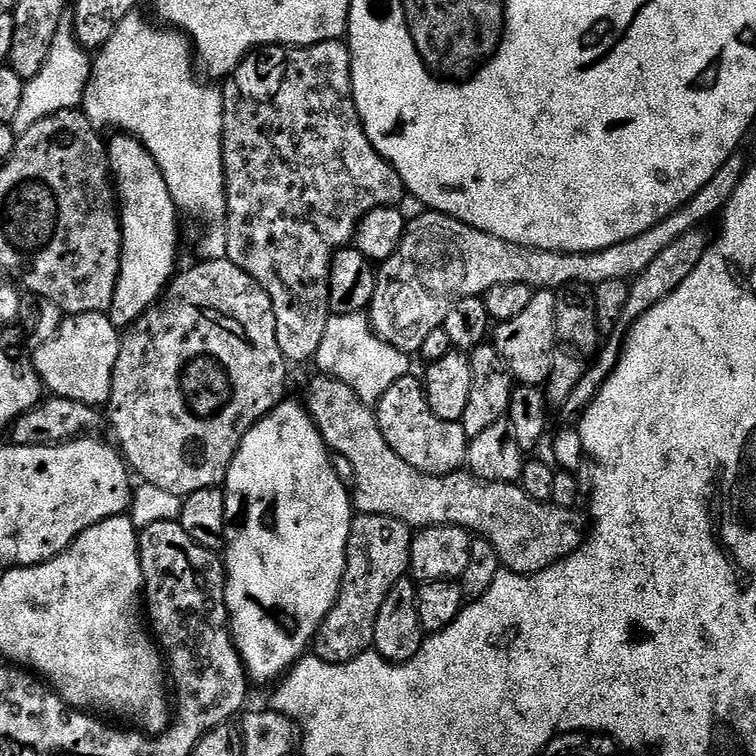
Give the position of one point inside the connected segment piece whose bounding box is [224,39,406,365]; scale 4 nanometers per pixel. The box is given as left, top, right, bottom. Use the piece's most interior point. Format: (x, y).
(300, 172)

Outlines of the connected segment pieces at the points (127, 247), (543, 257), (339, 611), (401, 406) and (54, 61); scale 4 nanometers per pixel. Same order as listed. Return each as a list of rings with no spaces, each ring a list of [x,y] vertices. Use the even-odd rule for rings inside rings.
[[[131,134],[113,136],[116,137],[112,141],[109,139],[106,147],[108,149],[108,169],[112,171],[120,209],[122,254],[120,255],[120,273],[114,290],[114,298],[106,315],[111,318],[117,328],[124,330],[164,295],[164,290],[171,284],[172,277],[177,275],[176,255],[180,252],[180,220],[182,221],[182,216],[166,186],[166,178],[162,178],[162,170],[158,166],[158,162],[154,162],[150,150],[146,150],[144,143]]]
[[[737,154],[728,159],[722,170],[718,170],[718,174],[714,174],[690,202],[650,226],[650,230],[642,230],[642,234],[601,252],[551,252],[518,246],[482,230],[474,230],[453,216],[425,210],[417,220],[407,221],[398,250],[379,265],[370,305],[372,329],[399,352],[416,354],[430,330],[443,325],[446,314],[459,300],[483,297],[494,286],[525,284],[533,290],[558,290],[567,284],[595,286],[611,280],[631,281],[642,274],[670,242],[701,227],[705,223],[703,220],[723,209],[744,177],[746,160],[742,156]]]
[[[357,515],[352,522],[352,533],[348,539],[346,550],[346,566],[344,581],[340,583],[340,593],[336,604],[328,611],[326,618],[316,631],[314,641],[315,655],[327,664],[348,664],[363,652],[372,648],[374,638],[374,622],[378,622],[378,610],[382,610],[382,602],[386,602],[386,594],[395,584],[409,575],[410,546],[414,532],[401,520],[389,516]]]
[[[403,376],[376,401],[376,421],[398,458],[410,462],[414,470],[422,470],[431,476],[448,476],[465,467],[470,437],[464,433],[459,420],[443,420],[430,410],[423,383],[414,376]]]
[[[65,22],[58,26],[58,34],[54,34],[54,46],[50,46],[50,54],[46,54],[46,62],[42,70],[24,85],[22,107],[11,122],[13,133],[19,134],[30,130],[42,118],[50,118],[50,114],[58,114],[62,110],[79,109],[84,102],[84,91],[92,73],[93,57],[89,49],[83,48],[76,40],[76,31],[71,23]]]

